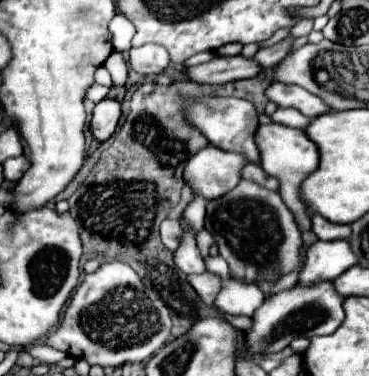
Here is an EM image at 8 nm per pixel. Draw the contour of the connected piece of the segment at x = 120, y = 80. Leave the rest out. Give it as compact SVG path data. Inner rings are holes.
M113 53L107 61L105 61L105 67L107 71L111 73L113 77L113 85L115 87L125 87L127 83L127 75L129 75L129 67L127 67L127 61L123 57L123 53Z

